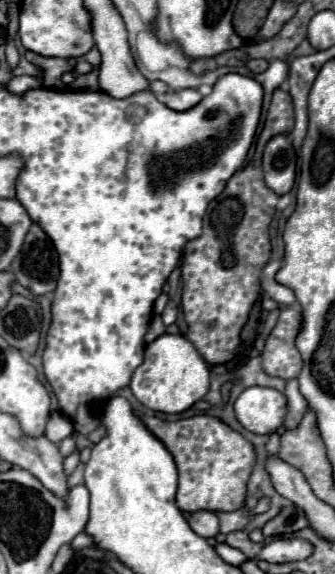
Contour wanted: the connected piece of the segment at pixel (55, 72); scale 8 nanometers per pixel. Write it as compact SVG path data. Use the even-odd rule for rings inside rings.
M27 52L25 58L31 64L39 66L41 70L45 70L43 72L45 74L43 86L47 86L47 88L61 88L61 74L73 70L75 64L77 64L77 60L73 60L73 58L71 60L65 60L65 58L45 58L45 56L33 54L33 52Z

